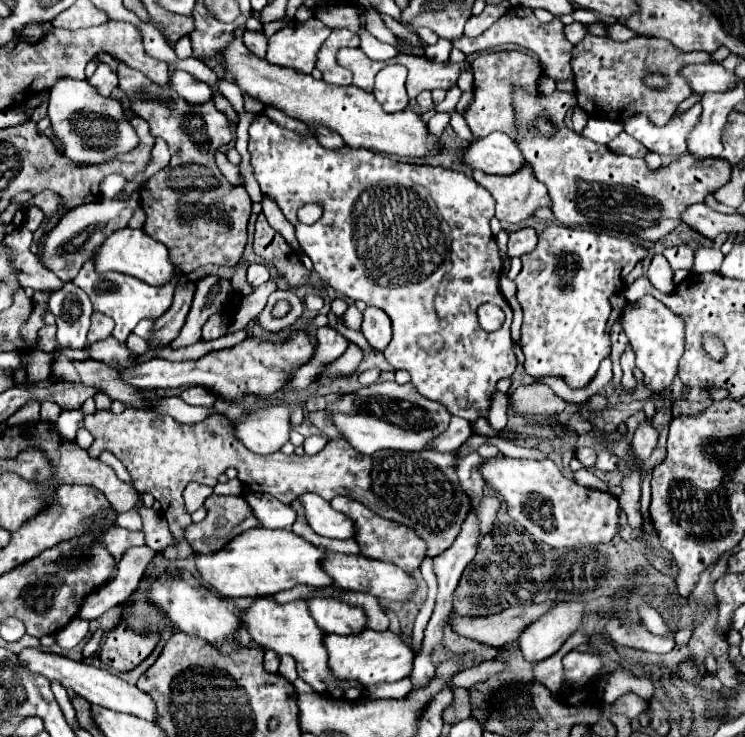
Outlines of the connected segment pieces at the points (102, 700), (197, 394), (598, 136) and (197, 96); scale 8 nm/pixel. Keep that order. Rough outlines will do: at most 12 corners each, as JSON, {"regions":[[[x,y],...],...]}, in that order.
{"regions":[[[22,650],[20,660],[90,704],[158,718],[138,686],[58,654]],[[190,386],[180,398],[192,406],[214,406],[214,394]],[[590,118],[582,136],[608,144],[622,132],[622,122]],[[174,70],[172,88],[192,104],[212,98],[210,86]]]}

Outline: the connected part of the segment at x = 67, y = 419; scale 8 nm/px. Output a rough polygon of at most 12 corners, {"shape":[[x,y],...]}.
{"shape":[[89,398],[79,410],[63,410],[54,426],[61,436],[73,441],[84,414],[95,409]]}

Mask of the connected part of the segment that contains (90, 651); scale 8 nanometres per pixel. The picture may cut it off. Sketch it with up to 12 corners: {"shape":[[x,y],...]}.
{"shape":[[104,630],[92,635],[83,649],[83,658],[97,652],[101,646]]}

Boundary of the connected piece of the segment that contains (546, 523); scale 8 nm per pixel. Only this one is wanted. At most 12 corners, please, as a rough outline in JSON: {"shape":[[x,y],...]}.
{"shape":[[552,460],[480,472],[512,520],[552,548],[622,532],[618,498]]}

